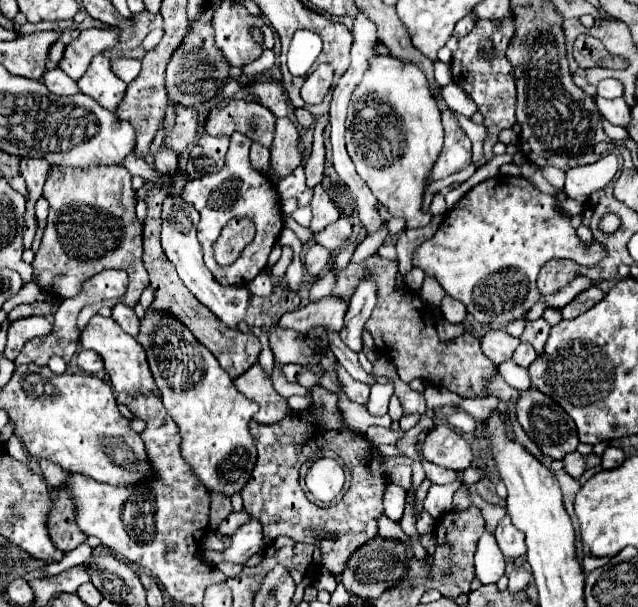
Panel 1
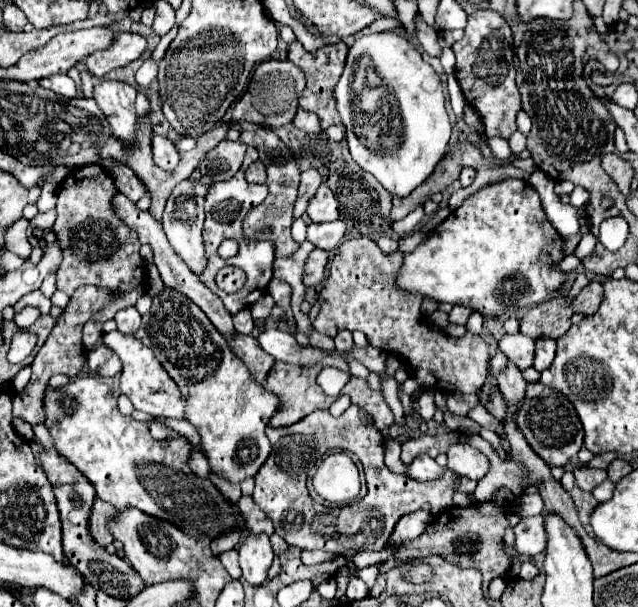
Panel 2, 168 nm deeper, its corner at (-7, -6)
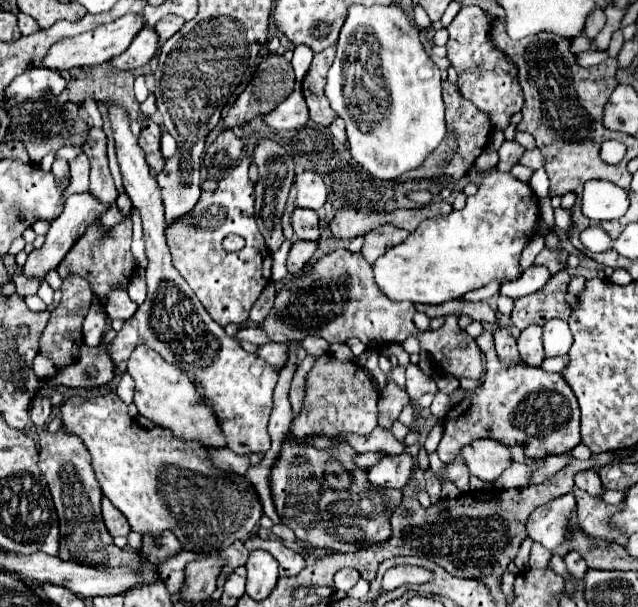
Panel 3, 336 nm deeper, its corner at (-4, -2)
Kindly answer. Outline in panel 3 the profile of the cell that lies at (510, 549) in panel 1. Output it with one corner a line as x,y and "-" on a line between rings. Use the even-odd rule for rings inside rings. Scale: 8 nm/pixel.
568,492
562,498
556,498
544,506
538,506
528,522
526,522
526,532
528,538
542,544
548,550
554,550
564,542
564,534
570,524
570,514
574,510
574,494

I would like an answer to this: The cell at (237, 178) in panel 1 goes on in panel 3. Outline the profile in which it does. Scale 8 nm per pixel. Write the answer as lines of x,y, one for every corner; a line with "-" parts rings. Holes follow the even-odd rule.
246,154
240,164
218,182
214,192
202,192
196,210
192,210
188,218
182,218
176,226
166,228
172,264
220,326
246,322
250,308
270,282
272,258
254,218
254,182
248,178
250,162
252,158
-
232,232
244,236
246,246
238,252
224,252
222,240

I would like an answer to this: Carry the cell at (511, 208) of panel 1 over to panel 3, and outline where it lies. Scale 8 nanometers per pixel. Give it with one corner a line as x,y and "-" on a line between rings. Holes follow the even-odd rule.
490,170
482,176
480,180
480,186
478,186
478,192
474,196
468,196
466,198
466,206
462,210
452,210
450,214
446,216
436,216
436,218
430,218
430,220
424,220
402,244
390,248
384,256
380,256
376,262
374,262
374,280
378,284
378,288
392,300
410,300
410,302
422,302
422,304
442,304
442,302
448,302
448,300
454,300
454,298
462,298
466,292
470,290
478,290
482,286
486,286
488,282
496,280
500,284
504,282
512,282
516,278
520,278
520,254
524,250
524,246
534,238
534,234
538,232
538,200
534,198
530,186
526,182
520,182
516,180
510,172
500,172
500,170

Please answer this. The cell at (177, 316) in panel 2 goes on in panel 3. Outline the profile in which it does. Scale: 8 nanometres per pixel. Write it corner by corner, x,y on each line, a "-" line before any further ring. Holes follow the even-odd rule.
108,104
108,120
112,126
112,136
116,144
116,156
122,170
124,190
130,196
134,208
140,210
144,242
146,242
146,282
148,282
148,298
136,310
136,314
126,320
122,330
116,334
112,342
100,344
106,350
114,364
120,364
130,356
130,350
136,344
152,346
166,362
182,364
188,362
188,374
196,376
198,388
202,392
202,400
212,408
218,426
226,438
226,446
240,454
266,454
270,448
268,436
268,418
272,412
272,392
278,380
278,374
256,354
244,352
236,338
228,336
224,328
210,318
206,308
200,304
192,288
180,278
178,270
172,266
170,250
164,238
164,208
160,198
160,188
156,178
150,174
150,166
146,164
144,150
138,144
138,138
130,130
130,116
118,104

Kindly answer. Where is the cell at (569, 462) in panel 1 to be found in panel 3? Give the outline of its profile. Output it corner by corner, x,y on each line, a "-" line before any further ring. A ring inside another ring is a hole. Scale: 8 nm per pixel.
584,470
584,472
576,474
574,482
576,482
576,486
578,486
578,488
586,490
586,492
588,492
588,494
592,494
592,496
600,496
600,494
604,492
602,482
600,482
600,476
598,476
598,472
596,472
596,470

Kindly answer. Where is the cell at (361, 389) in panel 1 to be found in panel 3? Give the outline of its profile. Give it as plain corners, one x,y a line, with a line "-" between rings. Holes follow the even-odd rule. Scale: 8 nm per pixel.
324,354
306,376
306,396
300,414
290,422
290,434
298,438
320,432
326,436
366,436
376,428
376,404
378,392
370,386
370,380
360,364
340,362
332,354

